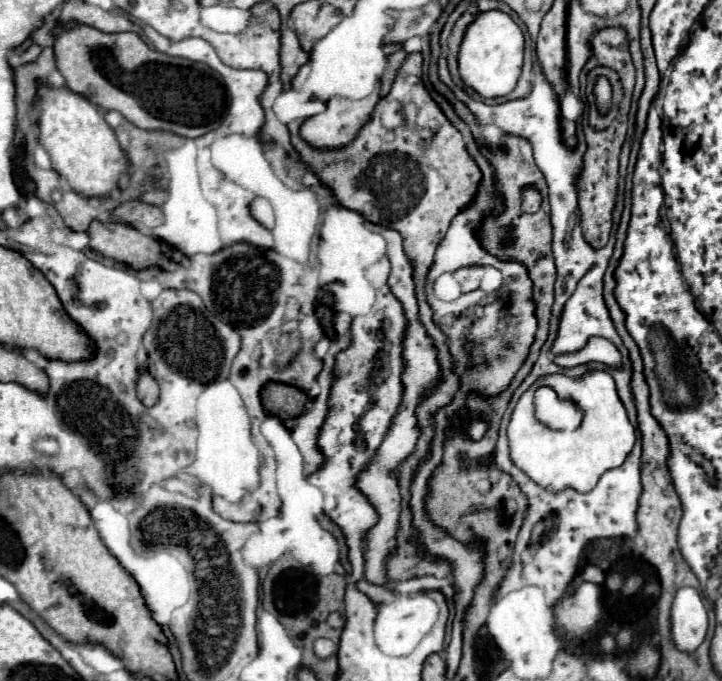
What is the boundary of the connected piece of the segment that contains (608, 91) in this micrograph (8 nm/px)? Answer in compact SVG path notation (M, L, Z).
M598 78L594 92L596 92L596 104L598 104L600 112L606 114L608 108L610 108L610 96L612 96L612 88L610 88L608 80L606 78Z

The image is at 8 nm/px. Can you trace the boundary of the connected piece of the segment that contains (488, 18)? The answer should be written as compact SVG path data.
M498 10L480 14L466 30L462 46L460 46L460 76L462 80L472 86L478 94L484 98L496 98L506 96L514 90L516 80L522 70L522 58L524 58L524 36L516 22Z

